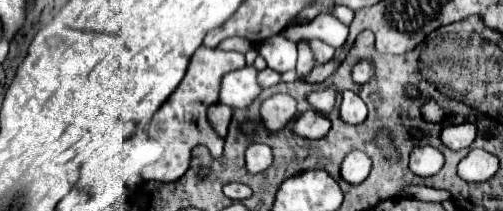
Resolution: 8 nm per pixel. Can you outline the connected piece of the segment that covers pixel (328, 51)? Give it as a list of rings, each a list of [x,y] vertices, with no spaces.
[[[305,40],[305,42],[307,42],[307,46],[311,48],[311,52],[313,52],[317,64],[325,64],[325,62],[329,62],[329,60],[333,58],[333,54],[335,54],[335,48],[327,46],[327,44],[321,42],[321,40]]]

